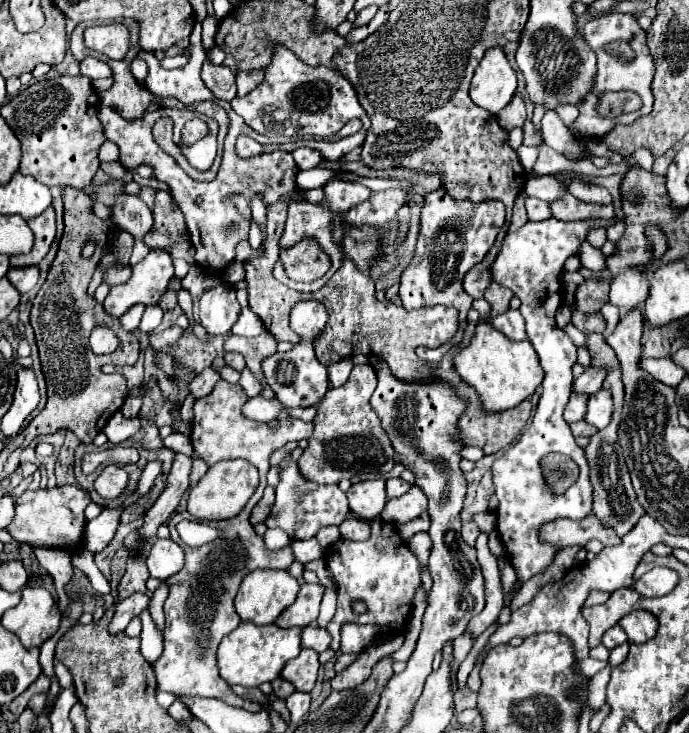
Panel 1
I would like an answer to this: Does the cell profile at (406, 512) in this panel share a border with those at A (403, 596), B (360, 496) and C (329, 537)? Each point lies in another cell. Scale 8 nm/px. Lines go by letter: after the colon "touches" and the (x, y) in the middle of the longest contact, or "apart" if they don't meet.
A: touches (387, 522)
B: touches (383, 508)
C: apart

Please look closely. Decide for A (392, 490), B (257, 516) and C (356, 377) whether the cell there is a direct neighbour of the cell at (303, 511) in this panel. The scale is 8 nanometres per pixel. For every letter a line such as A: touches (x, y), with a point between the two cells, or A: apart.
A: apart
B: touches (273, 505)
C: touches (310, 481)

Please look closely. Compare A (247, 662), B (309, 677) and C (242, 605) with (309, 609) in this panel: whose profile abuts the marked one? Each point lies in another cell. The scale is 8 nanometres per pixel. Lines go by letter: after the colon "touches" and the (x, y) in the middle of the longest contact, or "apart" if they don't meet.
A: touches (288, 627)
B: apart
C: touches (289, 606)

